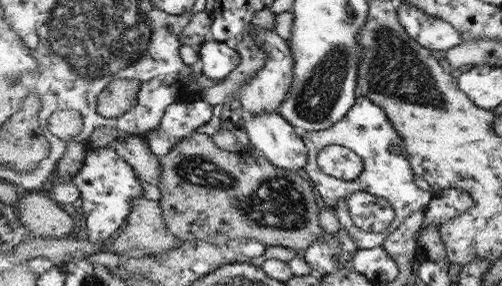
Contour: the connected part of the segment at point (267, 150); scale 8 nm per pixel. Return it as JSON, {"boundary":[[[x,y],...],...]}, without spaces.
{"boundary":[[[278,111],[263,112],[245,115],[245,121],[247,137],[254,150],[260,151],[270,163],[278,168],[304,173],[304,168],[308,164],[308,148],[301,137],[301,132],[294,128],[294,125],[283,115],[278,114]]]}

